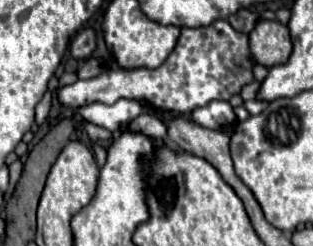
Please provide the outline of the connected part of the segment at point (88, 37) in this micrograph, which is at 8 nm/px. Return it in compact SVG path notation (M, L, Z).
M81 29L71 41L71 55L75 59L87 59L97 47L97 37L93 29Z

